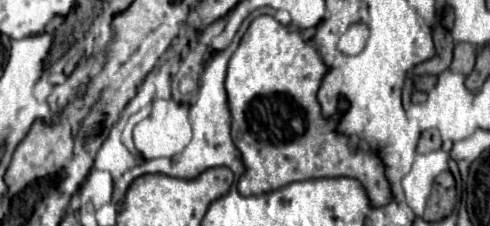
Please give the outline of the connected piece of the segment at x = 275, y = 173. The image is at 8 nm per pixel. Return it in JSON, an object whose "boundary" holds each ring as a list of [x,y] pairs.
{"boundary":[[[272,16],[252,20],[228,62],[224,82],[232,114],[232,142],[244,162],[244,174],[238,180],[242,196],[272,192],[300,180],[348,176],[364,186],[370,206],[384,206],[392,200],[380,158],[370,150],[350,150],[348,138],[334,132],[338,118],[322,118],[316,90],[324,74],[326,66],[318,50],[296,30],[278,24]]]}

